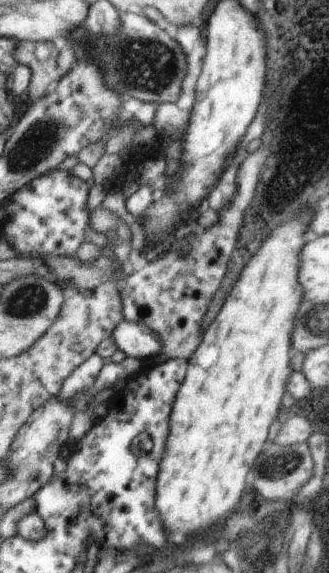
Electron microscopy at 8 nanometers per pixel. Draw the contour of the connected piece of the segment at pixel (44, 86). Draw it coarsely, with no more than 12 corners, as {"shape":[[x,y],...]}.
{"shape":[[21,41],[19,65],[33,69],[33,103],[53,91],[63,73],[53,41]]}

